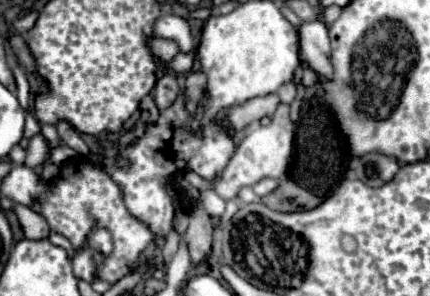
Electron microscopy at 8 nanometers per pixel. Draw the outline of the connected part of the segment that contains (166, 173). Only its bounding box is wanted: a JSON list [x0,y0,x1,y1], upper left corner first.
[88,89,236,237]

